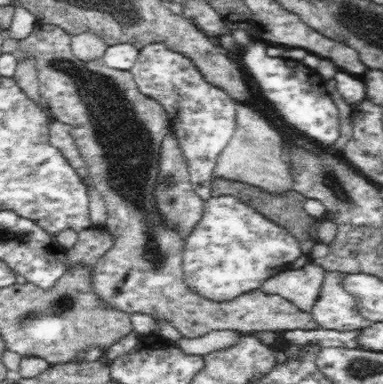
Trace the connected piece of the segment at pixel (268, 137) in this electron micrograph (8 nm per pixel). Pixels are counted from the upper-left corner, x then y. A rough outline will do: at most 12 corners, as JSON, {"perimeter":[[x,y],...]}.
{"perimeter":[[254,103],[236,131],[214,179],[294,193],[284,139]]}

